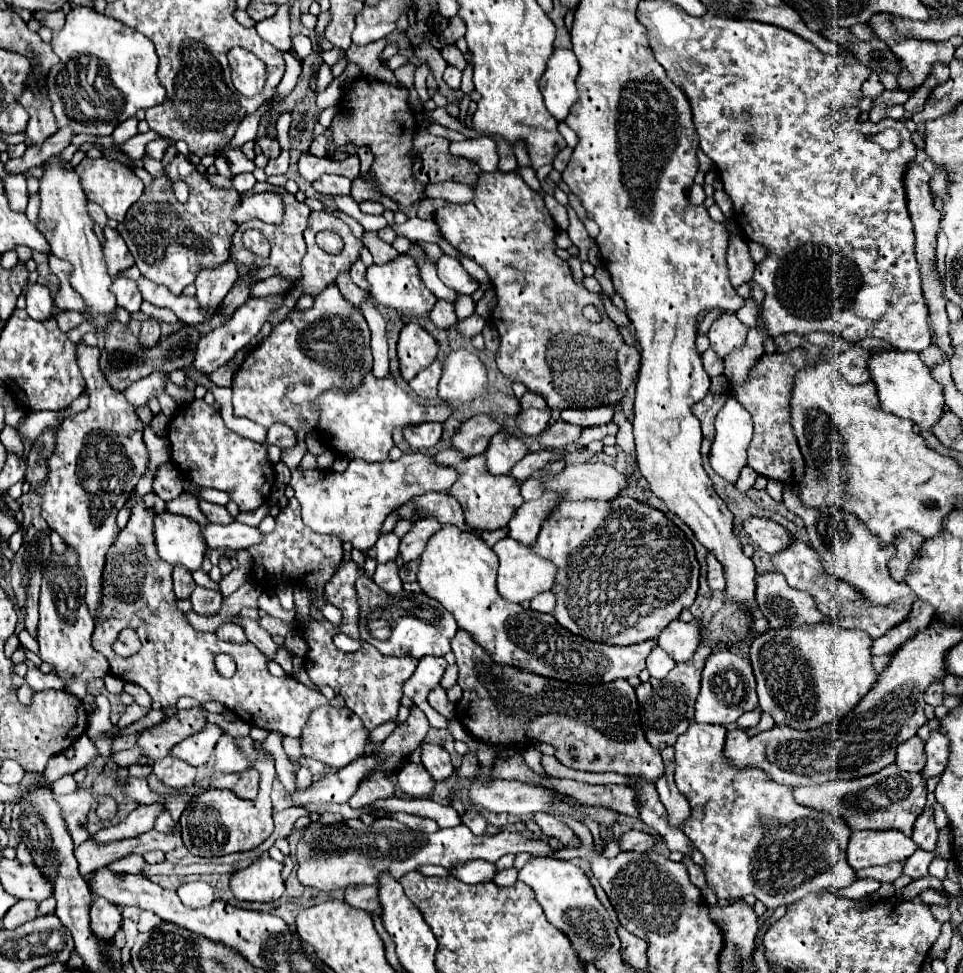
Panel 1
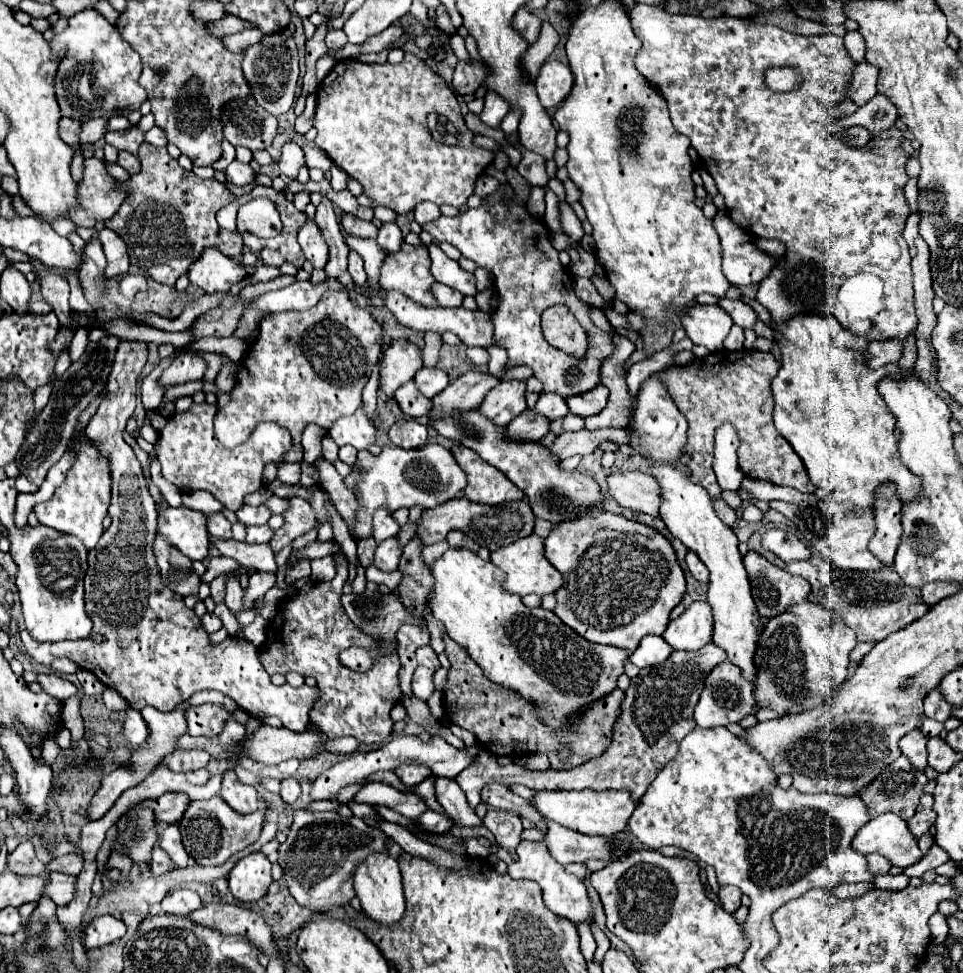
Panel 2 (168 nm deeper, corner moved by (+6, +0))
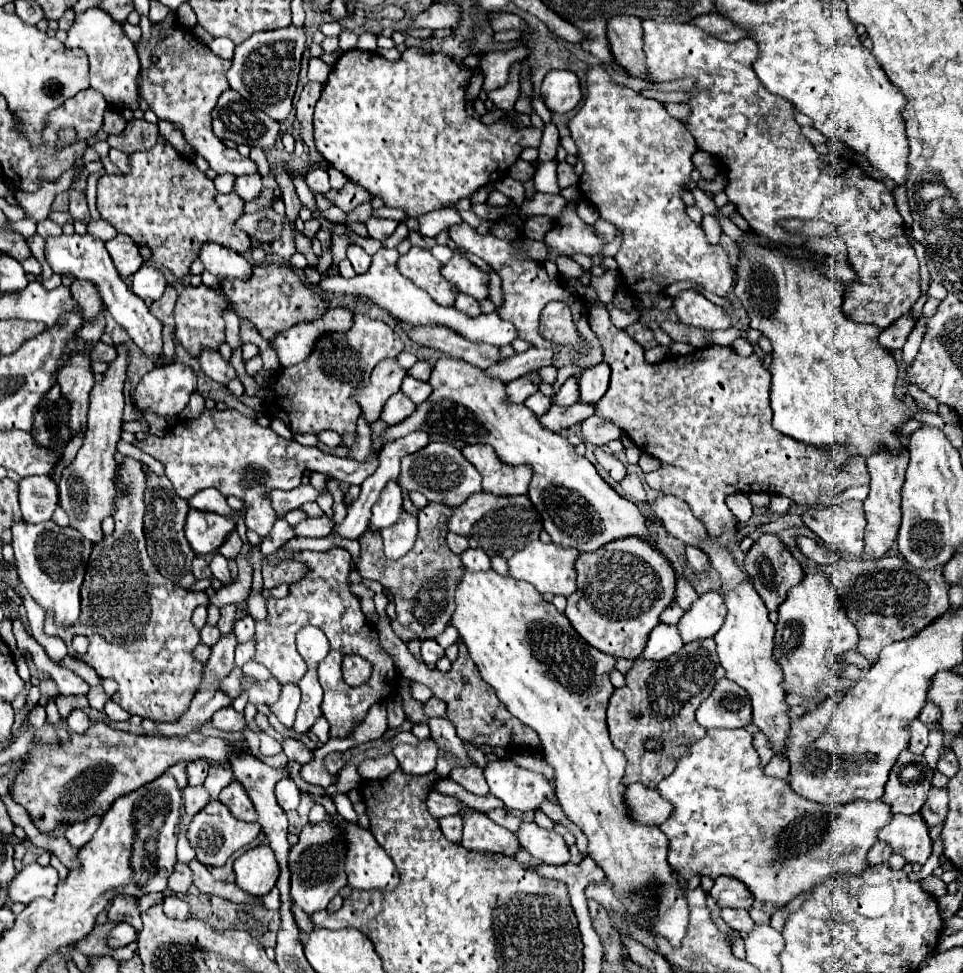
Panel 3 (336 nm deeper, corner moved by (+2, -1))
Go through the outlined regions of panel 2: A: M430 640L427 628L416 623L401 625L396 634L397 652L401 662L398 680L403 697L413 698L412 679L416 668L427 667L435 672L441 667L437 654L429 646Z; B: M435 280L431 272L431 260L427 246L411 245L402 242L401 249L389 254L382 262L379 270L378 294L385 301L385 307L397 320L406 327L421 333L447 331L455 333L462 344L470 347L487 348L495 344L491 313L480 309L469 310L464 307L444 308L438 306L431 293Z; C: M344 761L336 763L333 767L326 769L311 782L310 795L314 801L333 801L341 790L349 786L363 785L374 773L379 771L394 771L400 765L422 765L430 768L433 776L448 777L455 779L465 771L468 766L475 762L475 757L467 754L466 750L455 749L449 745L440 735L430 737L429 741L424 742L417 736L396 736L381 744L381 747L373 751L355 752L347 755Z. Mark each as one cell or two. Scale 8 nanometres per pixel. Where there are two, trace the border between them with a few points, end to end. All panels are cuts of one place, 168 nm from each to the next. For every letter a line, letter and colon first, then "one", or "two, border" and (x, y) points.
A: two, border (428, 645), (421, 646), (414, 653), (414, 660), (418, 666)
B: two, border (380, 288), (383, 287), (387, 290), (401, 292), (423, 306), (437, 306)
C: one

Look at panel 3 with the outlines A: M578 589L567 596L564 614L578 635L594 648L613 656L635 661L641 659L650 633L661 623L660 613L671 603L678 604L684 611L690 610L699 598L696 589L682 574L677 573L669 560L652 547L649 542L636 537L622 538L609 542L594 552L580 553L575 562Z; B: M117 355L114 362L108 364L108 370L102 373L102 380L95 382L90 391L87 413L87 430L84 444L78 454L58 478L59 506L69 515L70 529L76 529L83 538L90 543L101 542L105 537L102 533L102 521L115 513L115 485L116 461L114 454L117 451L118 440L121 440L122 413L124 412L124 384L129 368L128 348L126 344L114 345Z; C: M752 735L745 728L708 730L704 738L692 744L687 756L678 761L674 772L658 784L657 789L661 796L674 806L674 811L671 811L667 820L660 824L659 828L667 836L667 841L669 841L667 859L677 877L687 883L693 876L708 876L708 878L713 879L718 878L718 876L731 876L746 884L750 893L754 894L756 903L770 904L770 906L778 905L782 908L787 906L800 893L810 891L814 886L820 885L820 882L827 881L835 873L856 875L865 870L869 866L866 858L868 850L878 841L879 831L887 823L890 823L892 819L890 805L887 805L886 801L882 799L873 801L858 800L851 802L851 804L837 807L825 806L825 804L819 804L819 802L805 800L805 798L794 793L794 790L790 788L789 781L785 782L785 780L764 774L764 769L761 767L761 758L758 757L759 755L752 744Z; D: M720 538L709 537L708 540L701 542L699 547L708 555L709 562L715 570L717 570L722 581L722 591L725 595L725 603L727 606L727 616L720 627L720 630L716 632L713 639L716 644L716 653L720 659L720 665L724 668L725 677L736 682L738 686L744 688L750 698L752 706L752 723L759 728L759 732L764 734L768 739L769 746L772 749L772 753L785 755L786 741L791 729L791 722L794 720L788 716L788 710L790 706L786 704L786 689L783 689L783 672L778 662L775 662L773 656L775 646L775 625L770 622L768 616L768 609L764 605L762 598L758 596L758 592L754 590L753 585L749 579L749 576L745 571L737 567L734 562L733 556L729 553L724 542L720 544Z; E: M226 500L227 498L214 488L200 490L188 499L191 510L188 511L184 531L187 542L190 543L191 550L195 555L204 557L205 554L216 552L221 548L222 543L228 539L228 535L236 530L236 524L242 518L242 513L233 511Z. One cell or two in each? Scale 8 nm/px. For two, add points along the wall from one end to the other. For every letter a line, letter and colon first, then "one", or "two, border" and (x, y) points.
A: two, border (676, 572), (674, 587), (673, 602)
B: one
C: one
D: one
E: two, border (191, 509), (226, 514), (236, 523)

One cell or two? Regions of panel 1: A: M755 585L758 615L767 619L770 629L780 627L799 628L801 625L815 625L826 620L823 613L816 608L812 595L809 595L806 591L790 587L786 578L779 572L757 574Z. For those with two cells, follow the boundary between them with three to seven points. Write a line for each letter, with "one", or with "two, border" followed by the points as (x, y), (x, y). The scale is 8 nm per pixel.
A: one

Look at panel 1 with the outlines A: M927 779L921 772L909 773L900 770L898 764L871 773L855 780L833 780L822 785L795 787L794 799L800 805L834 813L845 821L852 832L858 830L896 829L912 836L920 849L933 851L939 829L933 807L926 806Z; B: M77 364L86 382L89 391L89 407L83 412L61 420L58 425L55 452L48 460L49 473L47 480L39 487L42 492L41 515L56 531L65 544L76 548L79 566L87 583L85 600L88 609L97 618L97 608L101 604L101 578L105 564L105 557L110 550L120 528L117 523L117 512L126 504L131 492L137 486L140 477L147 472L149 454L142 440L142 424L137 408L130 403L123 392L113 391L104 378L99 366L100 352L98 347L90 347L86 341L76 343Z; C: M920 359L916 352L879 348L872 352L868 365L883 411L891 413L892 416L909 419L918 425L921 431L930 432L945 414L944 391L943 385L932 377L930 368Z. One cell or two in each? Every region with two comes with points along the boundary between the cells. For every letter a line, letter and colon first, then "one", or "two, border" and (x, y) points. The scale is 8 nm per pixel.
A: two, border (925, 805), (913, 823), (911, 835)
B: one
C: one

